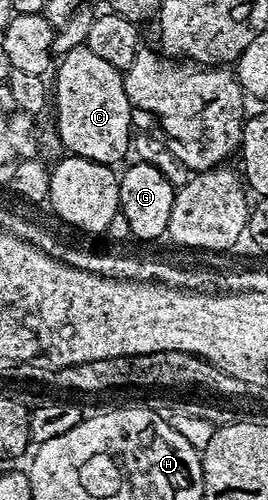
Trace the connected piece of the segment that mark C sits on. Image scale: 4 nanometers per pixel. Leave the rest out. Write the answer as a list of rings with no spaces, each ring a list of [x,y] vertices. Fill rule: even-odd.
[[[75,48],[59,57],[55,69],[54,108],[56,104],[56,132],[67,151],[99,164],[115,165],[124,151],[130,148],[130,133],[134,109],[126,98],[121,69],[98,58],[94,50]]]

